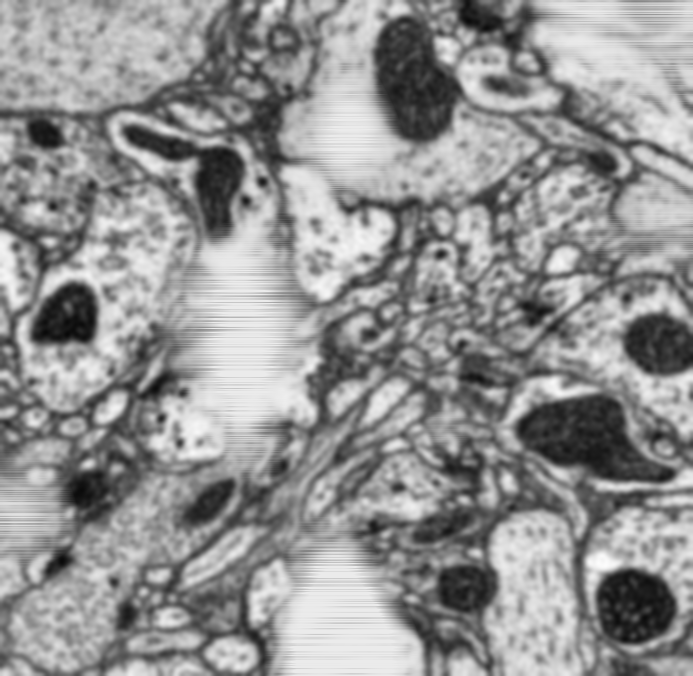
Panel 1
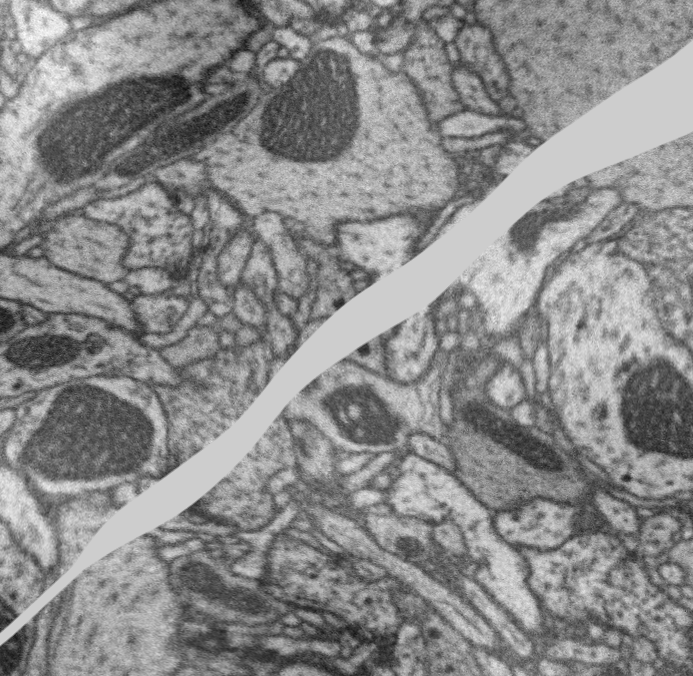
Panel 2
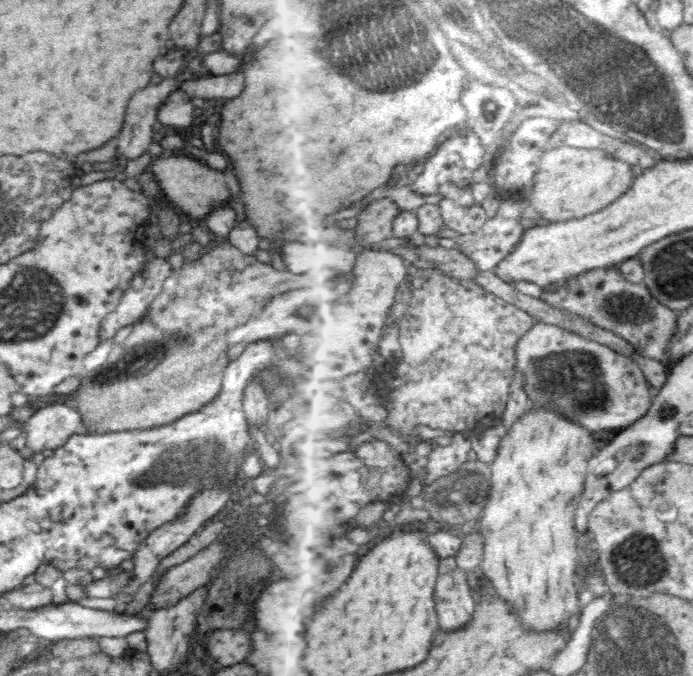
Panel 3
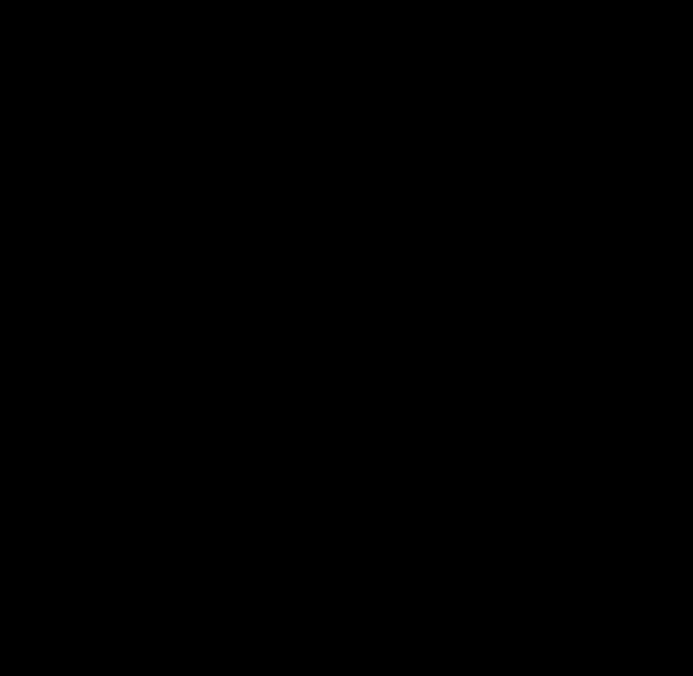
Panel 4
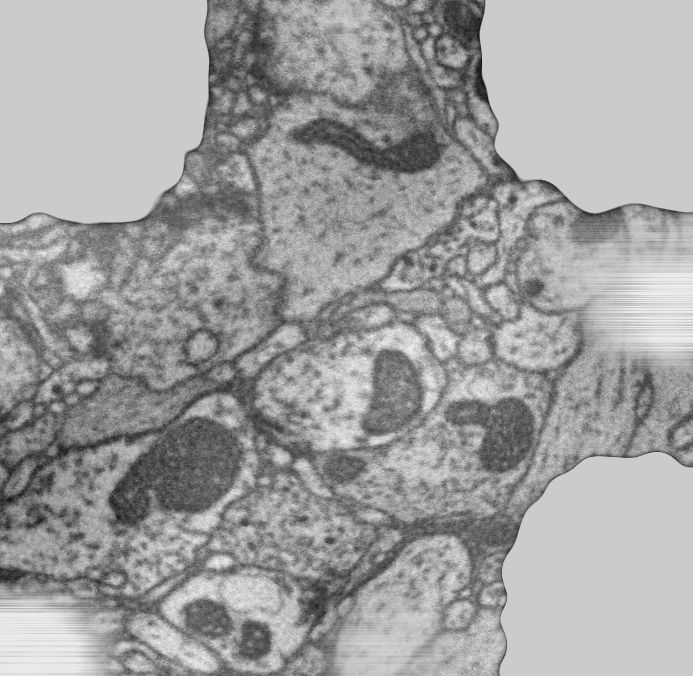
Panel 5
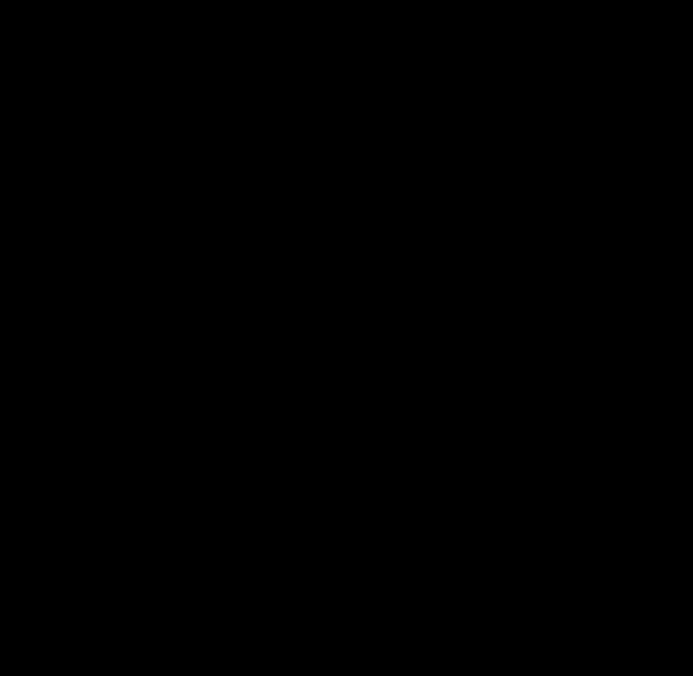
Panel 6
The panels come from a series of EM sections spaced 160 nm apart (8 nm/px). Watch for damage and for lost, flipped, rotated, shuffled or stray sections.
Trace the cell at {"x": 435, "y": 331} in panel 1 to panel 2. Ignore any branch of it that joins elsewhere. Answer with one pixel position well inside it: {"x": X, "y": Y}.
{"x": 221, "y": 412}

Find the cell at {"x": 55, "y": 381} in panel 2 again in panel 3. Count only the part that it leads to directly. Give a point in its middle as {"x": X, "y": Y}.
{"x": 602, "y": 296}

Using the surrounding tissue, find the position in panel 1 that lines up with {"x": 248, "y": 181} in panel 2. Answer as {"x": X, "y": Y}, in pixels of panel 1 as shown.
{"x": 468, "y": 182}

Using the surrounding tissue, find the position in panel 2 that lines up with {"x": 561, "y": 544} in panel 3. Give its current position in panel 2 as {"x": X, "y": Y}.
{"x": 69, "y": 630}

